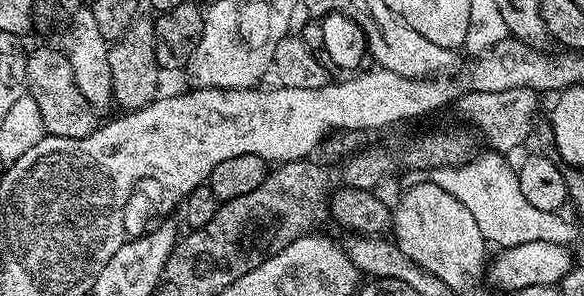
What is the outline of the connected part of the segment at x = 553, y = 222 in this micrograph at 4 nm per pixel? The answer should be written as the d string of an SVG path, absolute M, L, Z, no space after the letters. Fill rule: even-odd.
M494 150L484 152L482 155L481 153L475 155L459 166L441 167L436 180L444 190L452 194L454 198L458 198L466 206L466 210L470 210L470 214L484 216L483 232L488 232L488 237L492 236L487 243L494 246L500 240L499 244L495 246L500 250L520 246L526 242L561 243L561 213L534 210L534 206L530 206L530 202L526 202L526 198L522 194L522 186L518 186L517 169L513 165L511 167L501 153ZM488 212L492 212L492 216L496 216L496 220L492 220L492 216L488 216ZM500 212L508 212L508 216L500 216ZM500 224L504 224L504 236L496 236L496 228L500 228ZM508 224L512 224L512 232L508 232Z

